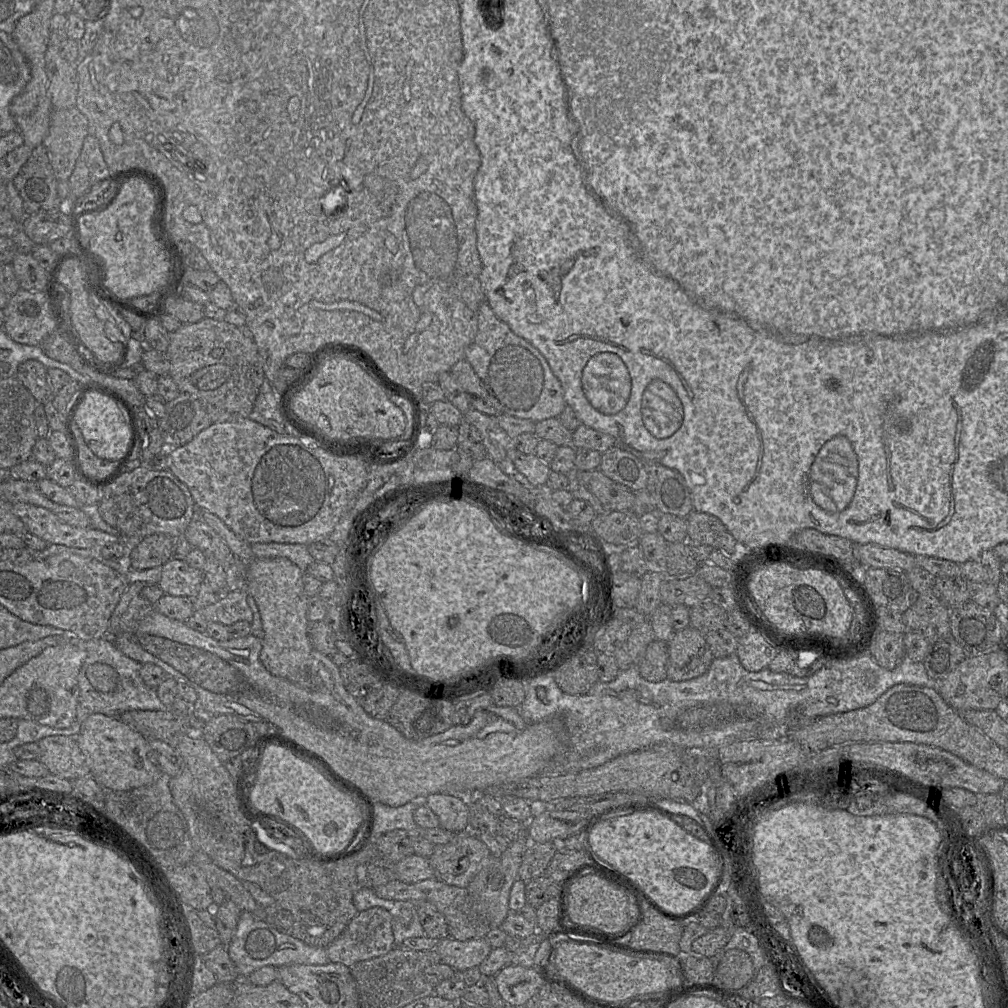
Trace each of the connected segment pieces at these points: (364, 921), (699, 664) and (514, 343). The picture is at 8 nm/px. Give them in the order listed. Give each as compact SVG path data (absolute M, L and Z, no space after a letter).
M381 907L358 912L338 938L326 947L329 962L351 967L357 962L382 956L395 947L392 932L392 916Z
M692 627L675 631L668 642L667 679L686 681L699 677L713 660L703 633Z
M487 302L481 303L478 308L478 331L473 342L465 350L465 359L480 378L483 387L500 414L537 423L548 418L558 418L567 406L562 386L544 356L500 320Z

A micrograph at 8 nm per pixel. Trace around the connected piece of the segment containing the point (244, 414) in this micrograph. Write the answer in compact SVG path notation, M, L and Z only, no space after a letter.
M207 317L195 323L182 323L179 329L169 333L169 345L165 354L170 362L169 375L176 383L179 393L197 398L209 415L211 423L249 418L265 376L262 359L246 325L238 327L225 320Z

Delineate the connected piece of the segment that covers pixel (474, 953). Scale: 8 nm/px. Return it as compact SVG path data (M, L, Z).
M448 936L436 940L435 946L441 962L452 967L457 973L479 967L491 950L485 937L459 941Z

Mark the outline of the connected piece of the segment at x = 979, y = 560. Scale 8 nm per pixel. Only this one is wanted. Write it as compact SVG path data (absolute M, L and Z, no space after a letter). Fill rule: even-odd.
M993 550L961 564L961 574L968 582L998 584L1001 580L1001 561Z

